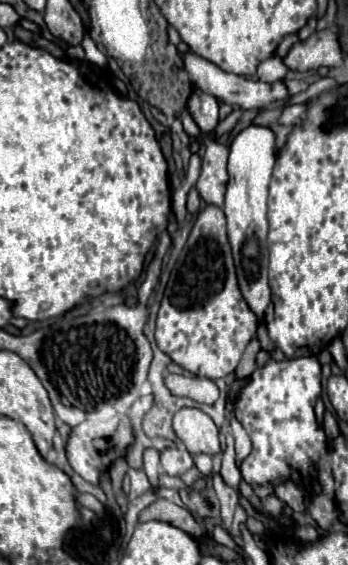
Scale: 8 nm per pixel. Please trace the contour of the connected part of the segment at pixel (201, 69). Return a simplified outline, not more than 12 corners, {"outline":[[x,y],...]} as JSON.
{"outline":[[184,53],[202,93],[244,111],[288,97],[282,81],[262,83]]}

